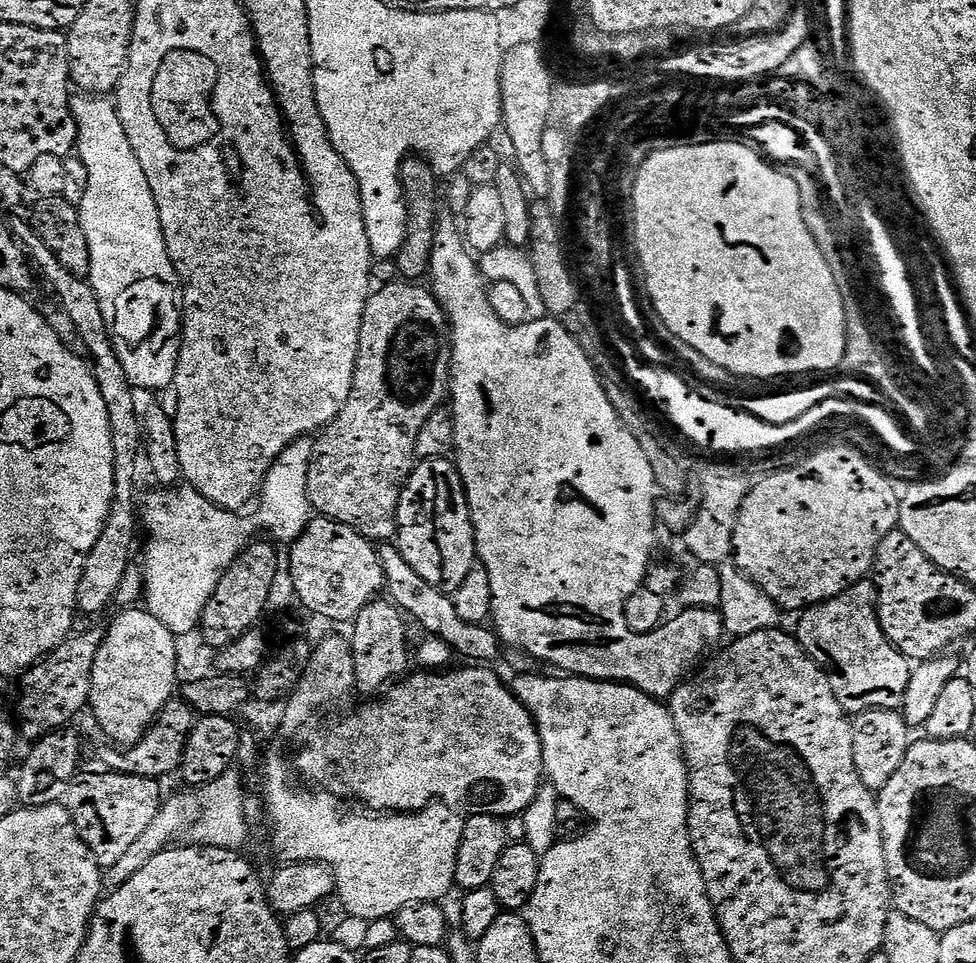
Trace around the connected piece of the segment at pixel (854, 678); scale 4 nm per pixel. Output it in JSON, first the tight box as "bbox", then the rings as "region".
{"bbox":[794,590,912,714],"region":[[[849,590],[827,600],[815,604],[813,608],[805,608],[799,613],[800,621],[796,624],[794,635],[800,641],[800,647],[807,652],[810,659],[820,665],[828,677],[828,685],[832,688],[832,697],[837,700],[845,713],[855,714],[868,709],[899,709],[907,690],[908,679],[912,668],[908,660],[892,647],[891,642],[879,628],[874,615],[874,604],[864,592]]]}

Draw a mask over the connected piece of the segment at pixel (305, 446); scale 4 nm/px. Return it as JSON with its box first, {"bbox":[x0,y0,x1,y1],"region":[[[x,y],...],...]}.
{"bbox":[254,435,316,543],"region":[[[311,435],[296,439],[269,468],[265,476],[263,489],[276,491],[276,496],[261,495],[260,510],[256,511],[254,516],[261,528],[267,532],[266,536],[275,543],[293,543],[315,519],[316,513],[307,500],[306,490],[309,464],[314,459],[314,446],[315,439]]]}

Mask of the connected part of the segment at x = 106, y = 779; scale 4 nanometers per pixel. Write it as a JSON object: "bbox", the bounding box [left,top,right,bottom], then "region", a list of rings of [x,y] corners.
{"bbox":[64,770,164,867],"region":[[[105,770],[98,774],[77,775],[69,784],[67,796],[64,800],[64,807],[74,825],[74,829],[82,840],[84,846],[88,847],[93,856],[101,862],[103,867],[116,864],[126,845],[136,839],[137,832],[142,823],[148,823],[156,816],[164,798],[160,788],[161,783],[155,778],[140,777],[138,775],[121,774],[113,770]]]}

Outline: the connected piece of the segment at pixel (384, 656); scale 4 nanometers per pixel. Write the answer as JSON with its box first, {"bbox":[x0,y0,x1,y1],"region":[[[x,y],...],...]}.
{"bbox":[350,598,410,697],"region":[[[384,598],[373,600],[356,616],[351,625],[353,628],[350,641],[353,650],[354,675],[357,679],[356,691],[361,697],[375,697],[383,693],[397,678],[405,675],[404,667],[407,666],[408,660],[410,664],[410,652],[409,649],[408,652],[404,649],[403,623],[405,624],[405,621],[401,613]]]}

